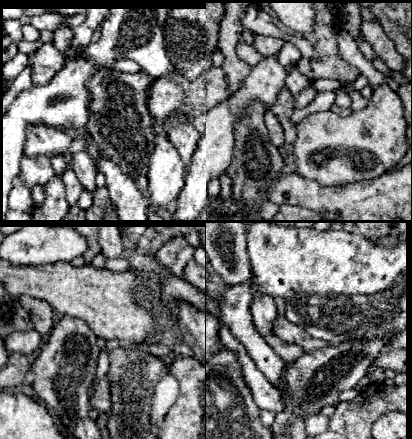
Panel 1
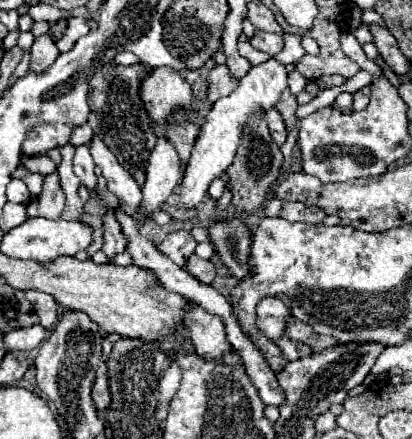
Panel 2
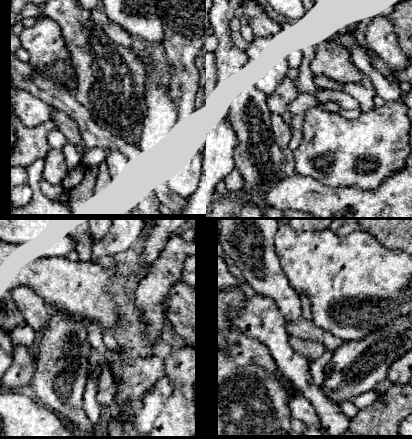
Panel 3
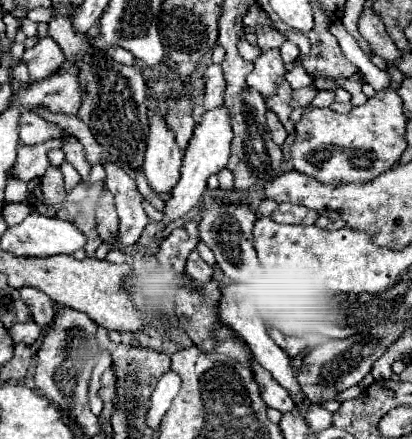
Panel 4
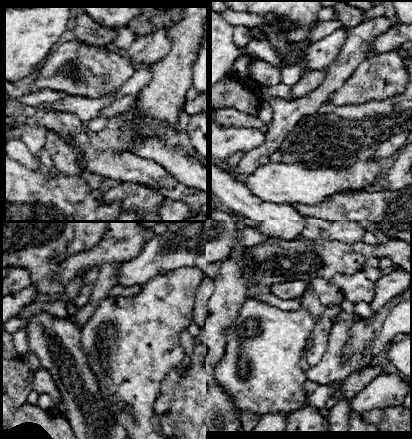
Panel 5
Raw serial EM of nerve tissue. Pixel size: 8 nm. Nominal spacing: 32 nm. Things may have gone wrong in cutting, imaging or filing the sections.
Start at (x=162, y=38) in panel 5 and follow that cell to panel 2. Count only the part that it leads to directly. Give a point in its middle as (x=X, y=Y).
(x=47, y=308)

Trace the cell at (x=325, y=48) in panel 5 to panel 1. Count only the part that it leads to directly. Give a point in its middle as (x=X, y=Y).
(x=41, y=144)

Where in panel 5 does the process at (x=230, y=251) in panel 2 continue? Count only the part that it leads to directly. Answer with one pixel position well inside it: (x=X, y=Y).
(x=207, y=231)

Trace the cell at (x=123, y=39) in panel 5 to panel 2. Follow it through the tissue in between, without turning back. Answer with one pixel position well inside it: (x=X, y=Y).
(x=17, y=341)

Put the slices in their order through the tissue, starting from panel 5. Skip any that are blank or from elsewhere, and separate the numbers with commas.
5, 3, 4, 1, 2

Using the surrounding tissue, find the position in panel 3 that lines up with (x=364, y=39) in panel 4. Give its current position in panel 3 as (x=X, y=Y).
(x=376, y=50)

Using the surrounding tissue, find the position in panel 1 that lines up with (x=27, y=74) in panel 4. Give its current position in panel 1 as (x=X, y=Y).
(x=30, y=82)

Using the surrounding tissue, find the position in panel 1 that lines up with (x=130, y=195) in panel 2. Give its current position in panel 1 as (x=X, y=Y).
(x=133, y=203)

